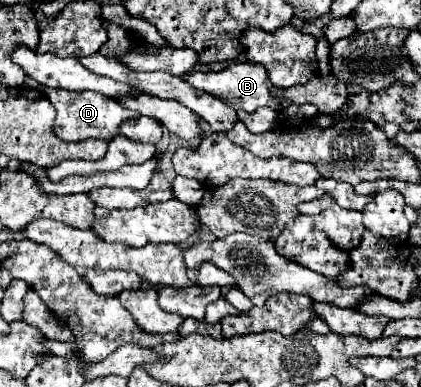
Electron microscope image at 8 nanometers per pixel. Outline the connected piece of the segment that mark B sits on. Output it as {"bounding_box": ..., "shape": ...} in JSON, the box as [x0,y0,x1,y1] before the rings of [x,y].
{"bounding_box":[187,63,282,113],"shape":[[[235,63],[235,65],[229,65],[225,67],[223,71],[207,71],[207,73],[201,73],[201,71],[193,71],[187,81],[195,87],[195,89],[201,89],[205,93],[211,93],[213,97],[221,99],[223,103],[227,103],[229,107],[233,107],[235,111],[243,109],[243,111],[249,111],[253,113],[255,109],[267,105],[267,99],[271,97],[277,97],[277,91],[282,91],[271,83],[267,76],[267,69],[259,63]]]}

